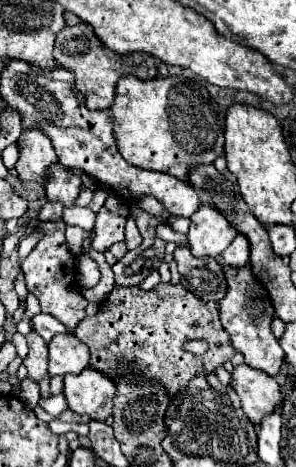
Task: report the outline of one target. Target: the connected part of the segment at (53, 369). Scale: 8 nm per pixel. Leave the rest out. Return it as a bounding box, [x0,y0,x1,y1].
[48,333,90,375]

